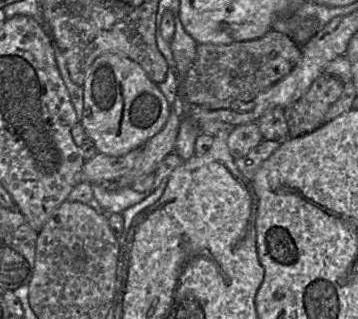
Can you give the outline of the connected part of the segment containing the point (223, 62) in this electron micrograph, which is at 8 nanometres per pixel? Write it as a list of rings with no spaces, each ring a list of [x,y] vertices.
[[[275,30],[258,39],[230,45],[200,44],[193,64],[178,80],[179,101],[185,106],[199,106],[250,98],[287,76],[301,57],[301,46]]]

